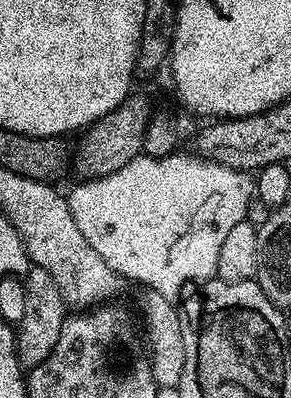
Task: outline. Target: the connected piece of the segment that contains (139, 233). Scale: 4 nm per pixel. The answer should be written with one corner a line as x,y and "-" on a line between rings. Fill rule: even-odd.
177,151
168,157
135,157
126,167
114,171
114,175
81,180
76,183
80,185
66,193
74,224
82,231
82,239
98,251
100,258
119,277
149,285
147,288
151,292
169,299
179,298
185,292
184,285
191,281
203,283
216,277
218,251
222,251
230,227
249,216
248,204
254,201
254,181
247,172
222,167
191,152
183,153

